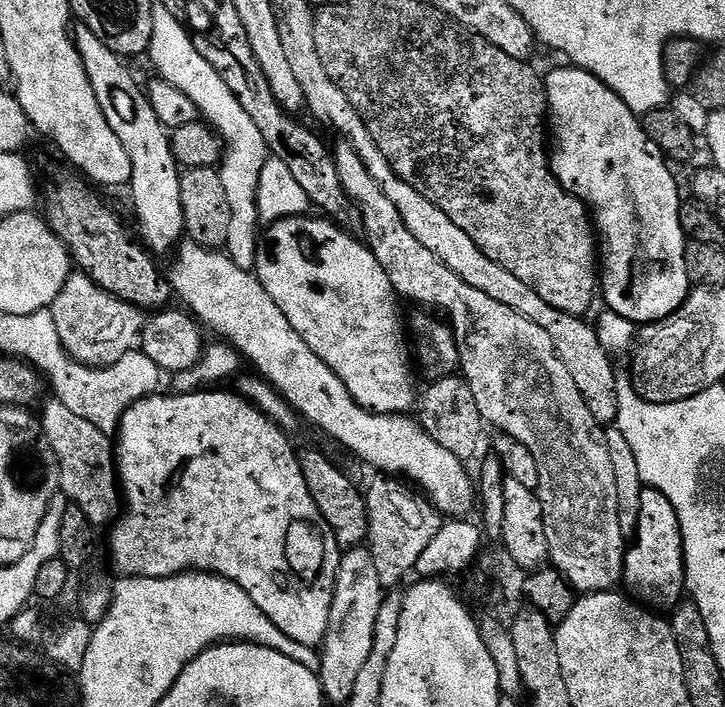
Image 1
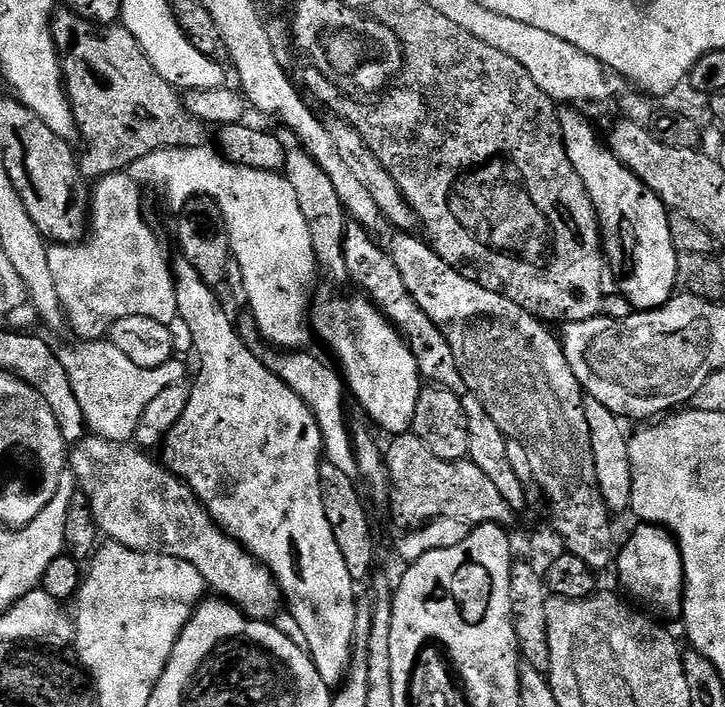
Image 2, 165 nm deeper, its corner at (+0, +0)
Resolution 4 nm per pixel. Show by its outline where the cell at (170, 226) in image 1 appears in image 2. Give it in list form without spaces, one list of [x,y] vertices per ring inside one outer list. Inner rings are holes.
[[[182,258],[173,263],[172,276],[176,279],[174,294],[178,298],[176,314],[183,320],[186,329],[190,332],[191,347],[196,347],[196,356],[200,359],[200,373],[196,376],[196,385],[194,383],[191,385],[191,392],[186,402],[186,408],[181,412],[181,417],[178,418],[177,424],[167,432],[167,436],[162,441],[162,451],[164,450],[162,463],[169,472],[173,472],[177,478],[187,484],[190,491],[202,502],[205,510],[210,513],[212,520],[218,527],[227,532],[228,537],[236,540],[255,560],[259,560],[265,565],[272,579],[280,588],[286,610],[294,618],[294,622],[298,622],[298,626],[306,638],[306,651],[311,656],[318,674],[322,674],[322,682],[326,682],[330,686],[339,686],[343,684],[344,678],[348,674],[348,665],[352,663],[354,618],[356,617],[358,597],[356,597],[357,585],[350,578],[350,570],[346,570],[346,562],[338,550],[338,542],[334,542],[334,533],[330,531],[330,522],[326,522],[326,510],[322,506],[320,466],[324,448],[323,436],[319,432],[318,422],[306,402],[294,390],[286,386],[285,382],[282,382],[282,378],[276,377],[263,364],[261,357],[242,340],[235,323],[226,318],[221,297],[216,297],[217,289],[213,285],[202,282],[202,278],[198,278],[198,270],[194,270],[194,266],[190,266],[190,262],[186,262]]]

